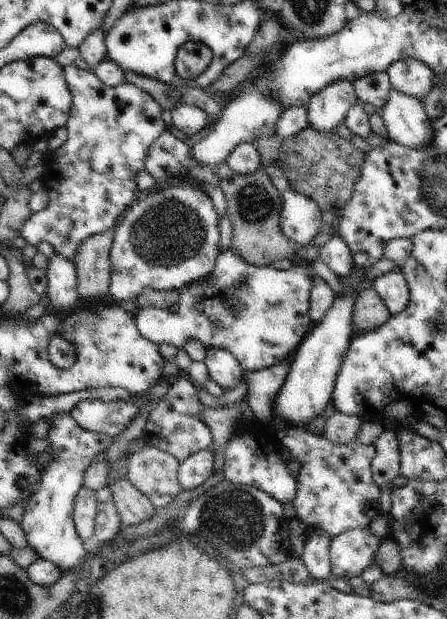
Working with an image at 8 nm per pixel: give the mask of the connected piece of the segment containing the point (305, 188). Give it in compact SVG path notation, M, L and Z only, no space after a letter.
M308 126L283 142L274 164L285 172L291 189L310 198L322 213L339 213L353 196L355 185L361 178L365 156L350 140L340 138L336 131L320 133Z

